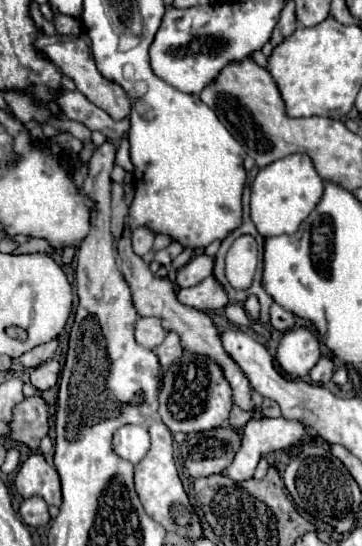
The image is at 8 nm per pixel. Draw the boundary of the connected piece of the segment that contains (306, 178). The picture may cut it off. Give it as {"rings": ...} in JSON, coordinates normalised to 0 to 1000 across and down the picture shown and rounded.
{"rings":[[[854,284],[782,288],[771,295],[727,306],[710,317],[710,324],[699,332],[699,346],[693,346],[693,401],[699,401],[715,430],[732,434],[732,438],[754,434],[754,430],[782,430],[782,427],[809,430],[809,427],[820,427],[826,412],[848,401],[848,394],[870,383],[870,375],[881,372],[887,357],[892,357],[892,332],[887,332],[859,288]]]}

